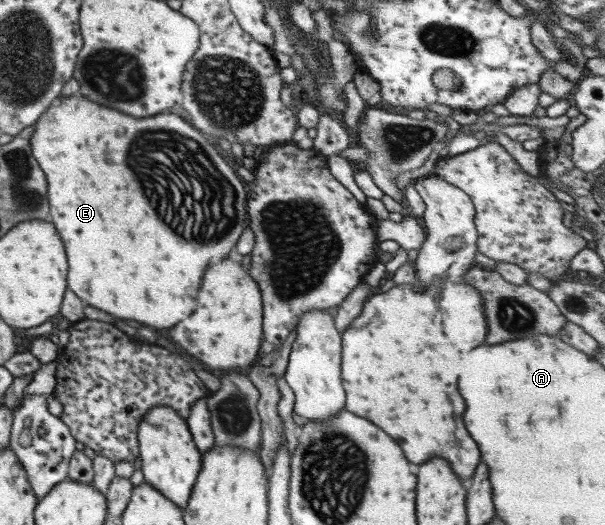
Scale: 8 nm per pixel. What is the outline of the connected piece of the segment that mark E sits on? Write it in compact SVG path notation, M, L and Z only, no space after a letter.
M59 97L53 101L32 125L32 135L30 135L30 153L36 160L40 169L46 175L48 181L48 205L50 205L50 217L52 225L58 231L66 259L68 259L68 275L66 275L66 285L70 291L74 291L76 297L86 301L90 307L96 307L105 314L118 319L132 319L142 325L160 329L163 327L175 326L186 316L194 311L196 303L196 293L198 287L202 285L202 277L206 267L210 263L218 263L218 259L224 259L228 251L234 247L238 241L242 229L246 227L246 189L244 183L234 175L234 171L220 159L216 149L206 141L202 133L192 129L188 123L184 123L176 115L154 115L148 119L134 119L130 115L122 115L118 111L112 111L108 107L98 107L90 99L84 97Z

